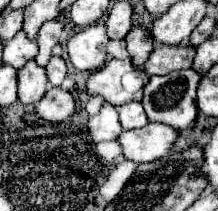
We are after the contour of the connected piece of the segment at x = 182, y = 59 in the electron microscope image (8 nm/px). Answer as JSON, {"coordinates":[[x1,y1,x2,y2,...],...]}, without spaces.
{"coordinates":[[154,45,152,55,144,63,148,75,166,75,176,69,188,69,194,59,192,45]]}

